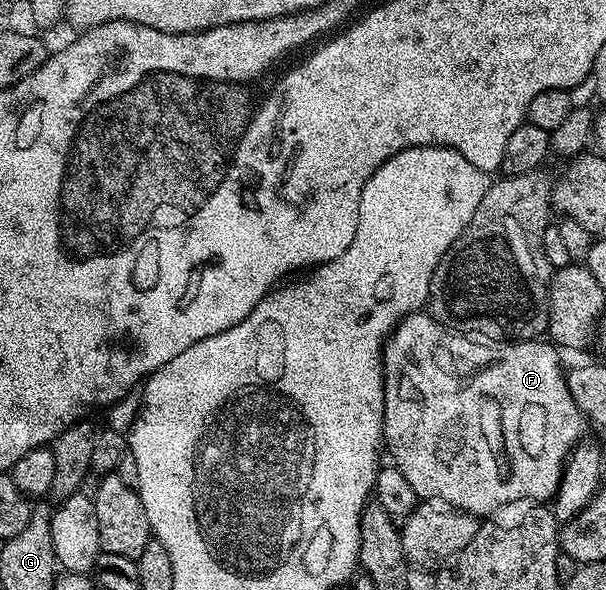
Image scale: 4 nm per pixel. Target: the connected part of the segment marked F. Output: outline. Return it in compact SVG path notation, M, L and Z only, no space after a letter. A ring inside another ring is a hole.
M427 312L413 313L407 318L402 318L395 325L383 347L383 440L386 453L387 450L391 453L390 461L399 469L401 476L405 476L409 484L413 484L413 492L417 492L420 499L448 502L457 509L466 510L468 514L476 516L491 514L502 506L511 506L514 502L525 501L526 498L532 498L530 501L535 504L543 504L554 499L555 493L559 490L559 481L563 478L567 459L570 458L572 450L580 445L582 438L579 437L586 432L589 422L579 411L569 392L564 367L559 367L559 358L555 355L556 347L544 342L543 340L530 342L476 340L466 334L448 330ZM497 458L523 458L523 460L519 460L519 464L515 462L513 466L515 476L501 476L505 474L507 464L503 464Z

